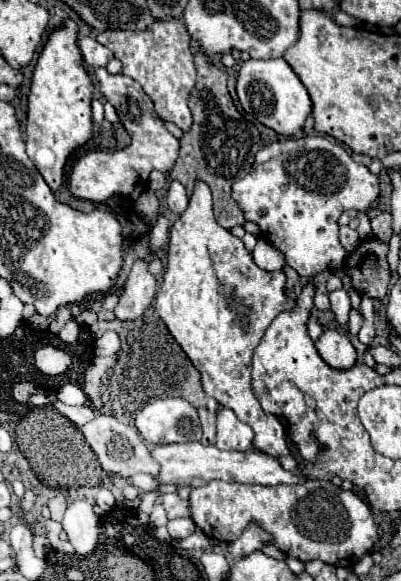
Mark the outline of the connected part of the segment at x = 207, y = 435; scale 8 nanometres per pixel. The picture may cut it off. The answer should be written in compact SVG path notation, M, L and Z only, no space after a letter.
M204 407L198 409L198 415L200 415L200 421L202 421L202 443L204 445L212 445L214 443L214 433L216 433L216 415Z

